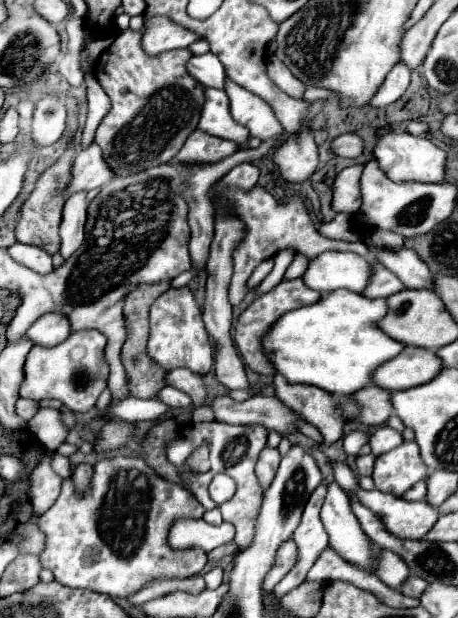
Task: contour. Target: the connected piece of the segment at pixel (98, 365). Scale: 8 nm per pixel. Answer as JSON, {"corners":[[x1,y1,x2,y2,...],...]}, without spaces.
{"corners":[[82,330,70,334,62,344,44,348,34,346,26,356,26,376,22,380,20,396,30,400,60,400,72,412,88,412,94,408,100,392,106,388,108,366,104,362,106,338,96,330]]}

